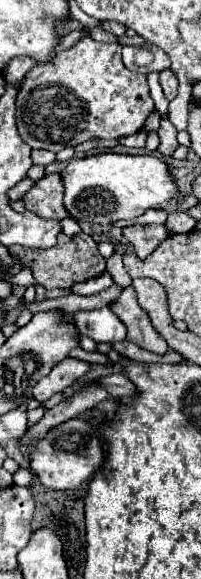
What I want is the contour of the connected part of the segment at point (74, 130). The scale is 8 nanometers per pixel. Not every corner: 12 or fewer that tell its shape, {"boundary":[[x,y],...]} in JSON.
{"boundary":[[82,37],[34,65],[18,135],[62,151],[144,129],[154,101],[122,45]]}

